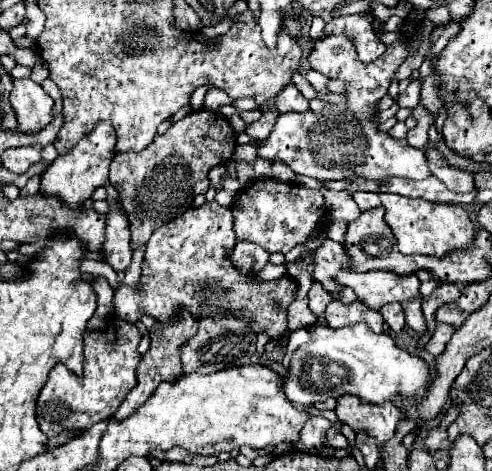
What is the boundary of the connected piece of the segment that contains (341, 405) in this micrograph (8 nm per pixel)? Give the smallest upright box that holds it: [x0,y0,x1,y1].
[336,394,406,448]

